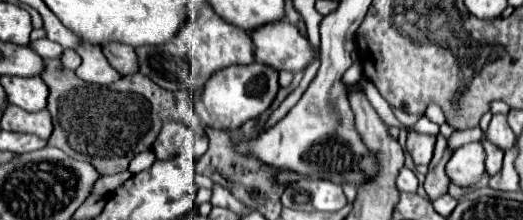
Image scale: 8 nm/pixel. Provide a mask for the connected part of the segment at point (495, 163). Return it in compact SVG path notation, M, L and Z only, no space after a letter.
M483 139L483 147L485 147L485 169L489 175L495 175L499 169L501 169L501 163L503 163L503 151L499 147L495 147L489 139Z

